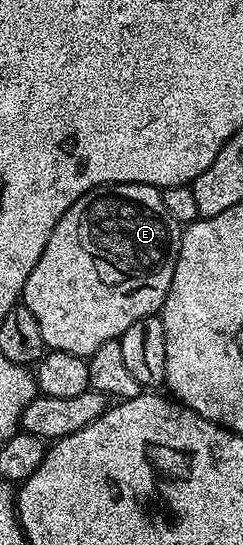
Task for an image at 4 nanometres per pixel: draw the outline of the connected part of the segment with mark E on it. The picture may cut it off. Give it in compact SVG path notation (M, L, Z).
M103 184L102 187L94 188L91 192L76 198L76 202L72 202L72 206L60 218L60 222L56 222L56 230L52 230L52 238L48 238L48 246L44 246L44 254L40 254L40 262L36 262L32 274L28 274L28 282L24 282L22 291L21 303L25 304L28 310L32 310L36 317L36 322L40 325L40 338L44 338L47 349L51 352L67 352L89 358L93 352L100 350L100 346L104 346L104 342L121 338L124 330L132 326L132 322L140 322L140 318L159 315L162 303L172 286L172 274L183 231L183 225L178 224L176 218L172 218L172 214L168 214L164 207L161 191L150 184Z

